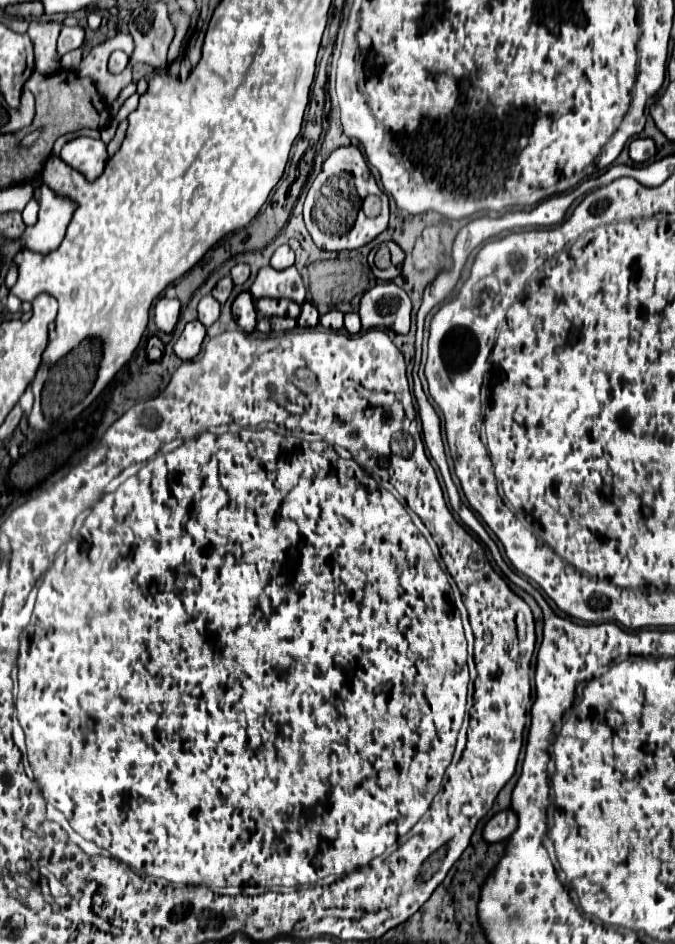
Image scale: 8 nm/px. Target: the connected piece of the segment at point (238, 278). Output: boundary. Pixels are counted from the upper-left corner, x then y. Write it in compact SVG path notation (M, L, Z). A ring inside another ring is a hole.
M244 263L234 265L234 267L230 269L230 277L232 277L232 281L234 281L236 285L242 285L242 283L248 279L248 275L250 275L250 267L244 265Z

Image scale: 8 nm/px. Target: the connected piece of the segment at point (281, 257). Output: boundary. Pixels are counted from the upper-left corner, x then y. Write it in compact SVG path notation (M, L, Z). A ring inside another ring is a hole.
M288 245L278 247L270 259L270 265L276 269L286 269L288 265L294 265L294 251Z

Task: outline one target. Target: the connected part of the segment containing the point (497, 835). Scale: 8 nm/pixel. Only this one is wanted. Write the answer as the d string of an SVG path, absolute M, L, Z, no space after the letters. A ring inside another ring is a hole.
M510 809L500 811L498 815L494 815L486 823L486 827L482 831L482 839L486 843L500 843L500 841L508 839L516 831L516 825L518 825L518 819Z

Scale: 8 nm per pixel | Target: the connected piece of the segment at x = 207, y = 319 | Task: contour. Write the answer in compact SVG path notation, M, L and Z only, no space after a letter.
M206 295L202 297L202 301L198 303L198 319L202 321L202 325L210 327L220 315L220 303L212 297L212 295Z

